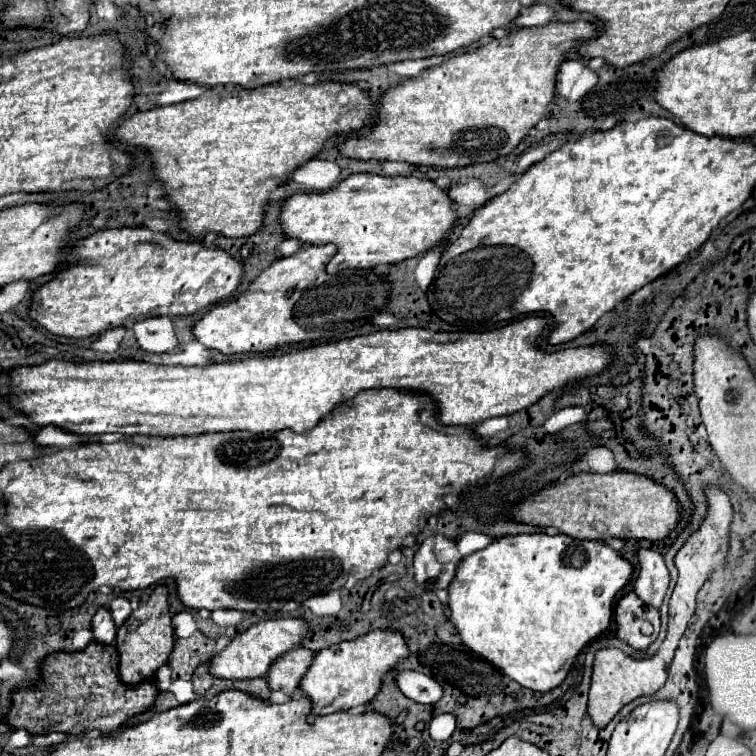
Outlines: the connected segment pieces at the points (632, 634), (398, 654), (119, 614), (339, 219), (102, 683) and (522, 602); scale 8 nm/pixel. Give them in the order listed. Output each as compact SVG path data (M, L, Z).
M634 591L616 605L616 633L634 649L646 649L660 631L660 611L648 607Z
M370 631L356 641L342 641L336 643L336 647L326 647L318 651L298 685L298 691L306 695L312 705L308 721L314 721L320 715L346 711L372 701L382 687L382 675L406 655L408 647L404 645L404 637L396 631Z
M116 597L116 599L112 599L112 603L110 603L110 613L112 613L114 623L120 627L120 625L128 619L128 615L132 613L130 601L124 599L124 597Z
M370 173L350 175L348 179L336 183L328 191L320 193L294 193L286 197L280 207L280 227L288 239L296 239L302 245L336 245L336 255L328 261L326 271L330 275L342 269L372 269L376 265L398 263L430 251L440 243L446 231L454 227L456 213L452 211L452 201L446 191L440 191L434 181L422 177L382 177Z
M92 641L84 651L52 653L40 663L40 677L32 687L16 687L12 691L12 707L2 717L10 729L26 729L30 735L48 731L82 735L92 729L112 733L126 719L146 711L158 689L152 681L138 687L126 687L118 677L118 651L112 645Z
M562 533L506 535L460 561L448 587L448 619L470 651L496 665L522 687L546 693L566 679L580 649L608 629L614 595L630 577L632 565L600 541L580 541Z

